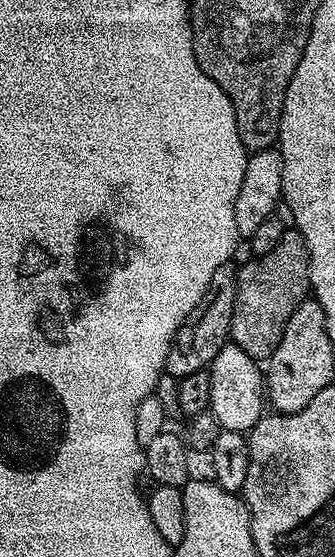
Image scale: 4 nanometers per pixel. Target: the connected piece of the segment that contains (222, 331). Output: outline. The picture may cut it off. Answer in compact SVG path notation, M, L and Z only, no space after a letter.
M227 264L216 268L215 274L212 275L212 284L208 284L208 292L204 292L200 304L192 308L192 312L184 320L184 324L179 328L178 335L170 346L166 357L165 373L179 379L192 372L207 369L216 352L220 352L220 348L228 345L237 283L238 276L233 265Z

